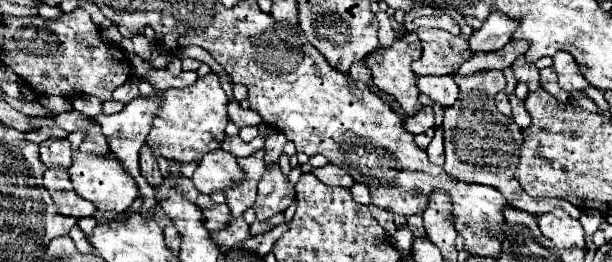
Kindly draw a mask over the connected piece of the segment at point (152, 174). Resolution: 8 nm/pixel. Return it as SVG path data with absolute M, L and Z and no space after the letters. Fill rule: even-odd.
M143 145L139 151L139 163L141 163L141 175L147 179L149 185L157 185L159 181L163 181L163 175L159 171L159 163L153 155L153 151L149 149L149 145Z

